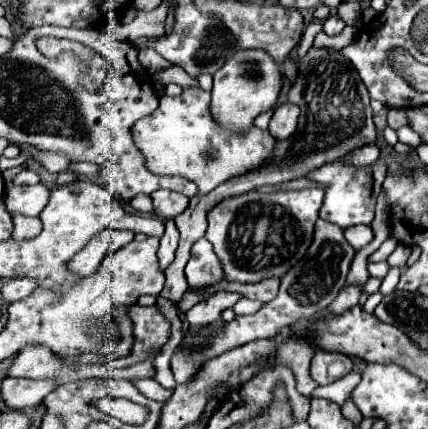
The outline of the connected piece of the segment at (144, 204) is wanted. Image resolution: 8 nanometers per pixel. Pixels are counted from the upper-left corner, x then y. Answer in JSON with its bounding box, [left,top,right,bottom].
[130,194,154,214]

